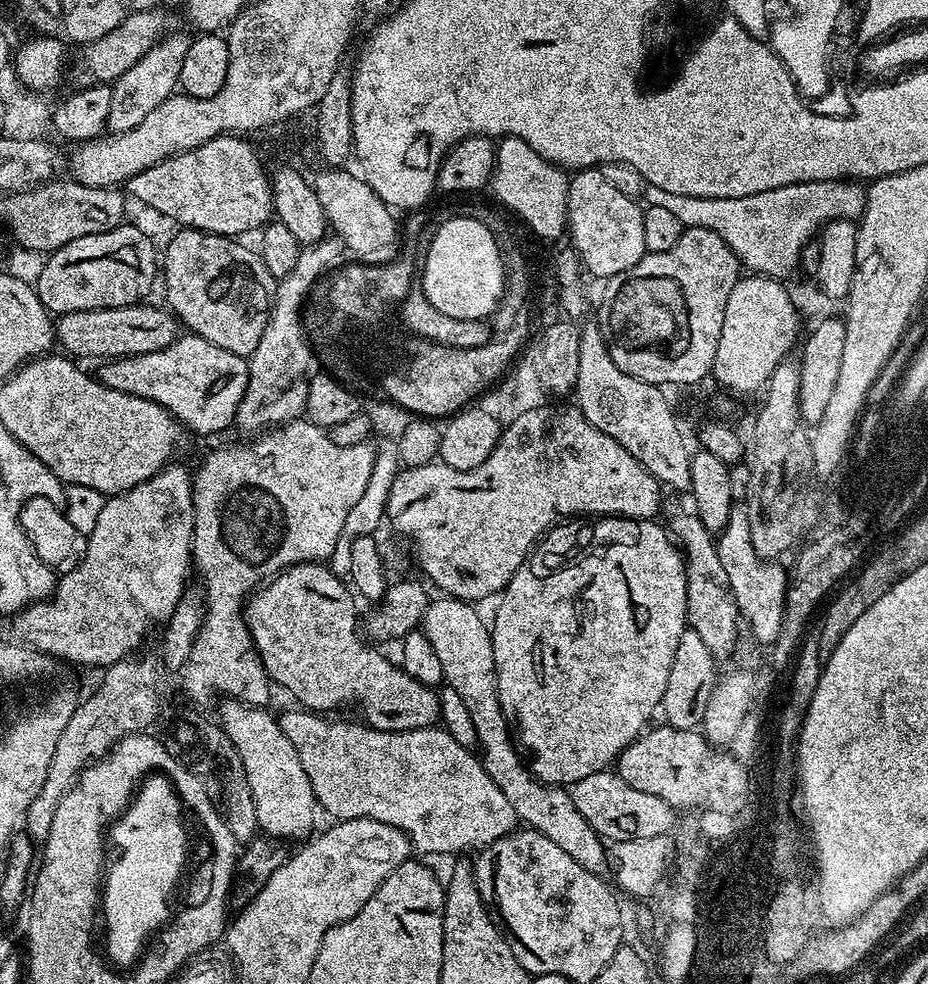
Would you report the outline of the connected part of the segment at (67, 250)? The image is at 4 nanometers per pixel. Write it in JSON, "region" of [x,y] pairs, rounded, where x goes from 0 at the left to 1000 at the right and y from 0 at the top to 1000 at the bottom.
{"region":[[[139,226],[110,238],[80,242],[48,263],[44,280],[38,287],[39,298],[56,319],[135,313],[150,309],[170,285],[170,252],[162,241]]]}

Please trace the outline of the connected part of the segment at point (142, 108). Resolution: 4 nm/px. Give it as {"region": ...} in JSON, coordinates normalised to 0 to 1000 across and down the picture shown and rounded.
{"region":[[[185,33],[172,38],[166,48],[157,51],[136,75],[131,75],[126,81],[121,82],[121,99],[119,100],[119,120],[115,133],[124,136],[144,132],[153,120],[157,120],[169,108],[175,108],[179,100],[183,100],[191,92],[194,76],[196,75],[196,59],[200,59],[200,51],[205,51],[208,43],[206,36],[198,33]]]}

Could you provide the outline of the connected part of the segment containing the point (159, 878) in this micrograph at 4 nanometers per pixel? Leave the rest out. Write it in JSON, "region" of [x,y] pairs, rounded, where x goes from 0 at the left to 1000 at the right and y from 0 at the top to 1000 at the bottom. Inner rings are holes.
{"region":[[[165,786],[156,790],[136,824],[138,837],[142,839],[142,854],[136,854],[131,860],[142,862],[142,866],[136,870],[136,878],[127,878],[123,873],[117,877],[108,918],[108,933],[115,947],[113,971],[131,984],[141,983],[151,974],[158,957],[184,934],[184,914],[203,876],[198,820],[180,789]]]}

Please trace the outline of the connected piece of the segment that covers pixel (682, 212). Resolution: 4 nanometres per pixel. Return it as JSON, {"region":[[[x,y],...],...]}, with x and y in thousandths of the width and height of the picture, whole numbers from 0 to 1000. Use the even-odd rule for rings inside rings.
{"region":[[[878,183],[867,187],[852,187],[846,191],[821,193],[821,197],[808,197],[804,201],[748,201],[739,197],[722,197],[718,193],[695,190],[693,202],[698,207],[718,209],[735,226],[738,232],[769,234],[791,254],[798,269],[807,277],[824,282],[846,283],[864,268],[864,257],[873,245],[897,224],[921,225],[931,215],[932,192],[922,185],[908,183]]]}

